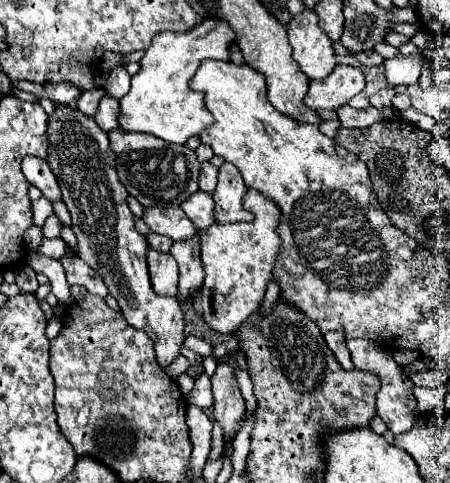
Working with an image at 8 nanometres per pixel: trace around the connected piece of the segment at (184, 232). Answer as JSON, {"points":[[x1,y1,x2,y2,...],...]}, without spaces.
{"points":[[144,208,142,220,152,232,164,234,174,242,184,242,198,232,188,216,184,216,182,208]]}

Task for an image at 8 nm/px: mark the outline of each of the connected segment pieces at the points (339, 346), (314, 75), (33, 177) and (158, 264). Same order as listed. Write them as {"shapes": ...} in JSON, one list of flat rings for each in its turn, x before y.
{"shapes":[[[326,332,326,334,324,334,324,340,326,340,328,348,334,352,336,360,340,362,340,366,346,368,346,370,352,370,354,364,352,364,352,360,350,360,350,352,348,352,348,348,346,348,344,332]],[[302,10,288,24,288,38,294,50,294,60,310,80,322,80,336,66,332,42,318,26,314,10]],[[24,156,22,158,22,172,30,184,42,190,42,194,48,200,60,200,60,188,56,184,56,178,52,176,52,170,48,170,48,164,44,158,38,156]],[[148,250,148,270,152,288,160,296,176,296,178,292,178,266,170,254]]]}

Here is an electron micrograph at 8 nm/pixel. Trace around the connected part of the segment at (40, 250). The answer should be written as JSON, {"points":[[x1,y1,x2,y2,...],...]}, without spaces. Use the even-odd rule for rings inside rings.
{"points":[[50,238,50,240,42,240,40,246,36,248,36,254,48,256,48,258,62,258,64,254,64,240,62,238]]}

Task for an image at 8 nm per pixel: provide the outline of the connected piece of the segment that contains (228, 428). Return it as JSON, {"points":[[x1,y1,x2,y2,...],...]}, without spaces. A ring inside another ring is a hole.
{"points":[[218,364,212,376,212,392,214,392,214,418,228,434,240,426,242,414,246,410,234,368]]}

